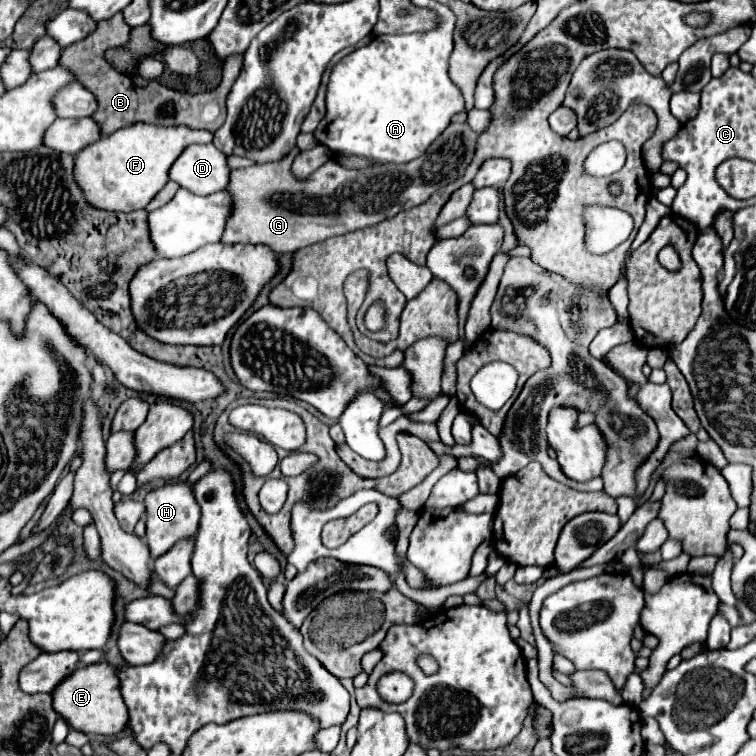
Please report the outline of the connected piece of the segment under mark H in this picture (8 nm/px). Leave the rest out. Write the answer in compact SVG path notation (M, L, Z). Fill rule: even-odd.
M170 480L168 484L158 484L148 492L144 504L146 504L146 540L154 560L164 552L168 552L180 538L196 534L200 520L200 506L196 502L196 496L192 496L190 482Z

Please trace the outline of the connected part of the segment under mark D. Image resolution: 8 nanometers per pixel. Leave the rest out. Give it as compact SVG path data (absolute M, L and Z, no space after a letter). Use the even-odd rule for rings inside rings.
M214 144L188 146L170 168L170 180L202 196L224 190L228 186L228 176L228 158Z

